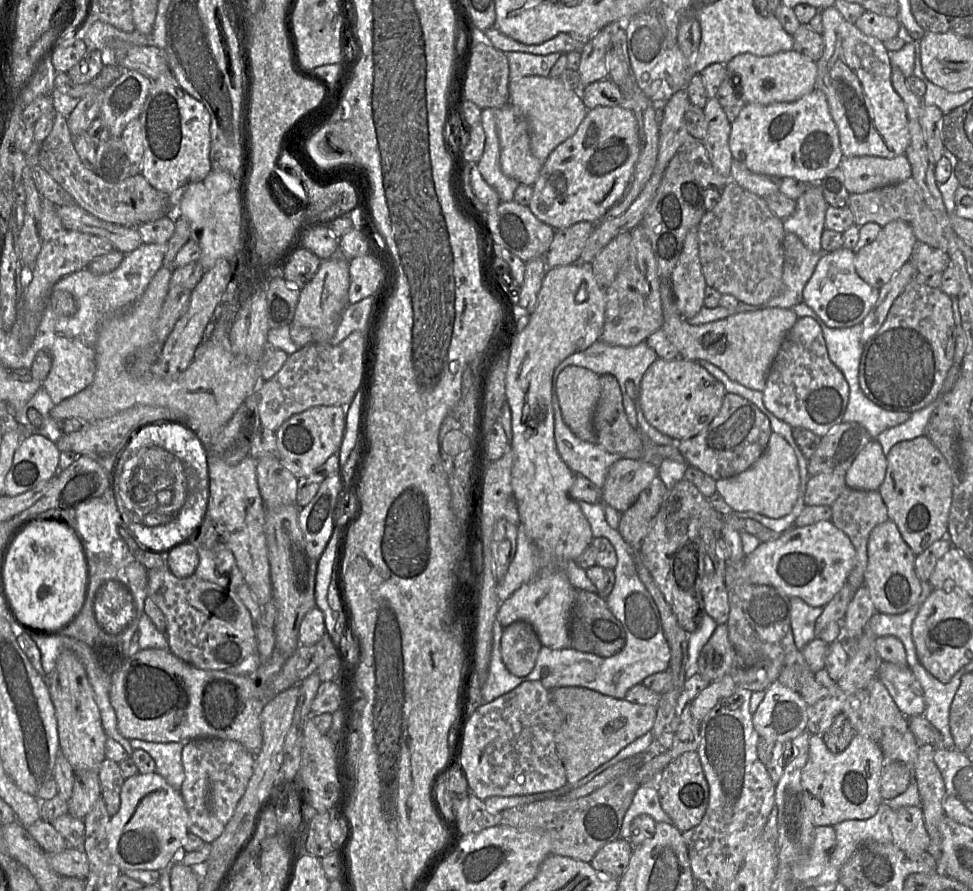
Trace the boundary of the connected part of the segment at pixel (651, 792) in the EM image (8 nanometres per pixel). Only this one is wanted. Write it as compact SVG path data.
M656 781L641 784L636 790L631 805L629 806L620 830L620 837L629 839L631 836L631 824L635 817L641 814L650 815L654 821L673 824L672 819L666 814L661 806L658 791L652 785Z

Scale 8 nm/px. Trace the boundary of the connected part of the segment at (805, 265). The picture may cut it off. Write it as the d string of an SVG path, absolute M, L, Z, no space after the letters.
M785 233L783 240L783 291L761 305L748 305L739 301L738 305L744 312L751 312L765 308L789 308L803 302L803 290L811 278L824 250L813 253L808 250L801 240L792 233Z

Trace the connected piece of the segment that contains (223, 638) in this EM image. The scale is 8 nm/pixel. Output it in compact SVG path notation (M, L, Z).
M169 568L148 570L148 596L164 613L171 652L204 670L226 670L258 652L258 642L249 610L235 591L195 575L176 577Z

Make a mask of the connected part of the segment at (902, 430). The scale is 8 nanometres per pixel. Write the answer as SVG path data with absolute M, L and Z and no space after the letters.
M935 399L923 409L913 412L904 423L886 429L874 438L881 444L884 454L887 455L898 442L926 435L927 425L939 405L939 401L939 399Z

